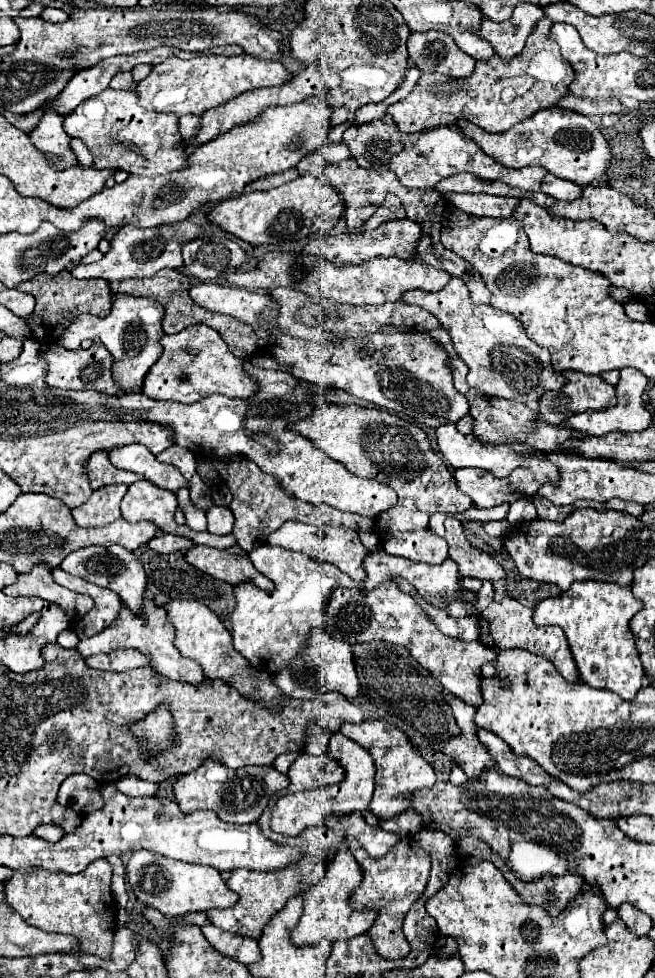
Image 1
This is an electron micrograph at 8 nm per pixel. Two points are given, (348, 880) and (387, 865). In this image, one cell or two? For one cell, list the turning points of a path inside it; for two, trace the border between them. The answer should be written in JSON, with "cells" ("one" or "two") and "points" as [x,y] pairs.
{"cells":"two","points":[[350,850],[363,872],[361,884],[355,890],[352,890],[348,898],[350,908],[353,908]]}

